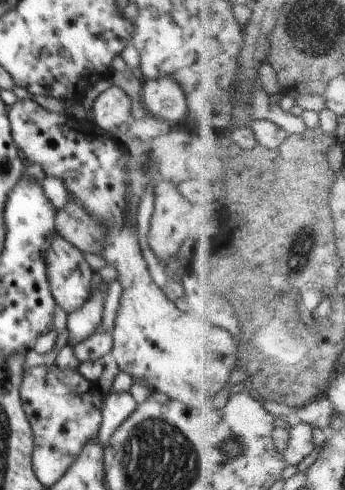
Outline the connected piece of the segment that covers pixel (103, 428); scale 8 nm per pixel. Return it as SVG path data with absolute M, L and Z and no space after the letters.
M110 391L103 401L102 423L99 429L99 443L104 450L110 445L112 434L124 423L125 419L135 410L137 404L128 392L115 394Z

